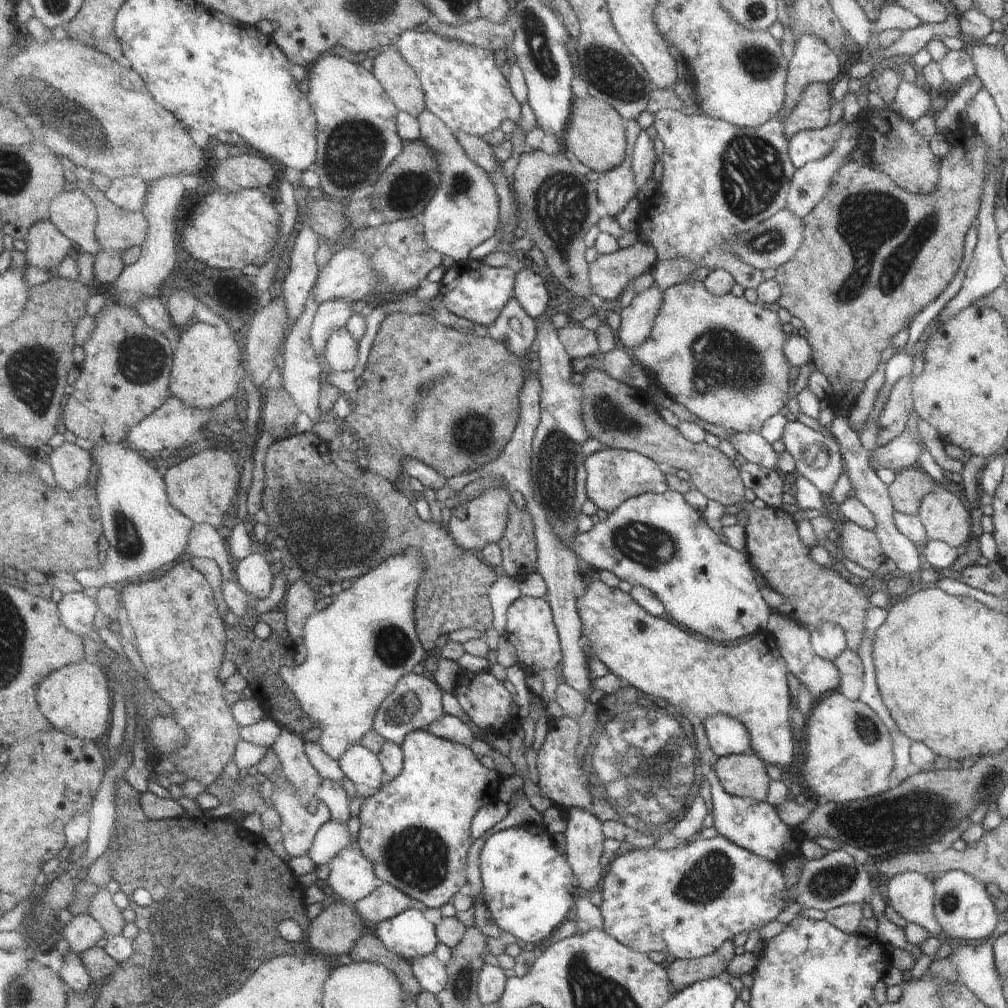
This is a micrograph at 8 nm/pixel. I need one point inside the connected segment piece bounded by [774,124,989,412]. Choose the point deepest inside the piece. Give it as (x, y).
(850, 314)

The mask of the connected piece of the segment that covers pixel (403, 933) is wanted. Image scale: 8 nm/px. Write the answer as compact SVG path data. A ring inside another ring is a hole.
M410 909L384 921L374 933L392 952L411 961L435 953L441 942L437 926L424 916L422 909Z

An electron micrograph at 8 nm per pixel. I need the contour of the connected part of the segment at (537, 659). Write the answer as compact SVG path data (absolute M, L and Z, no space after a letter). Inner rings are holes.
M522 595L509 607L509 623L507 632L516 638L514 644L521 642L518 664L529 673L544 670L561 671L565 659L561 634L555 621L555 612L548 597L534 598Z

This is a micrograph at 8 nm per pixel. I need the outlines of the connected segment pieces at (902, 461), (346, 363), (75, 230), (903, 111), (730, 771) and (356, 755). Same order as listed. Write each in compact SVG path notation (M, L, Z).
M906 427L894 440L869 453L869 467L876 474L880 469L899 472L906 468L915 468L922 449L926 449L926 446L918 427L914 430Z
M347 327L334 331L327 344L326 357L336 371L356 370L360 344Z
M77 185L70 187L53 200L51 219L82 251L96 254L103 249L96 238L97 204Z
M902 80L888 109L899 114L899 117L915 121L928 113L930 102L930 96L920 82Z
M751 754L720 757L714 766L726 792L738 797L752 797L760 802L766 802L771 781L766 767L762 759Z
M362 744L353 746L340 764L356 786L368 785L379 791L385 785L387 772L379 755Z

